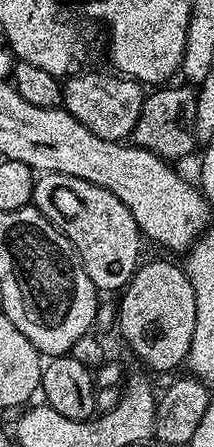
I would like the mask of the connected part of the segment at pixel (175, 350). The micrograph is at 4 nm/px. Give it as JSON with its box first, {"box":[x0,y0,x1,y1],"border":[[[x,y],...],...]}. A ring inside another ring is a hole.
{"box":[118,260,198,372],"border":[[[168,260],[141,263],[119,296],[118,329],[129,350],[156,372],[168,372],[183,365],[188,359],[190,342],[194,338],[194,318],[198,314],[194,286],[190,286],[187,271]]]}

